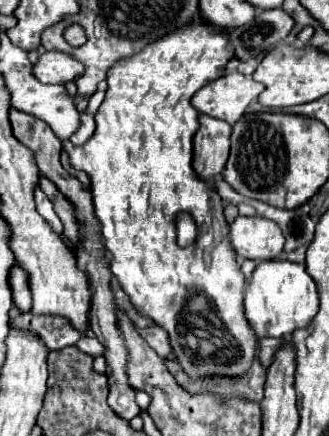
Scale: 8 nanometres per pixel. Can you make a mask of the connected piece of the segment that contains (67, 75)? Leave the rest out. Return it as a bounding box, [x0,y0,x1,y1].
[32,51,84,85]

